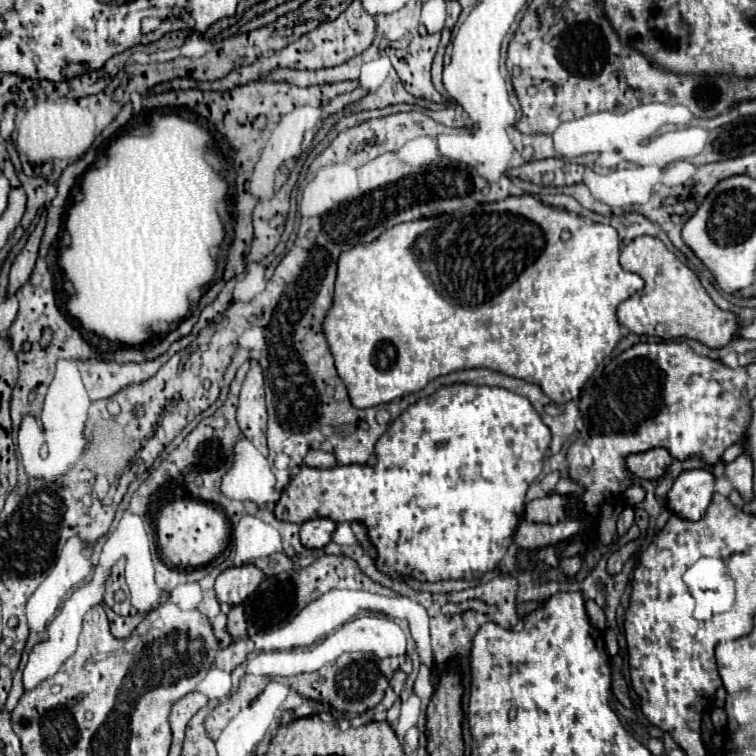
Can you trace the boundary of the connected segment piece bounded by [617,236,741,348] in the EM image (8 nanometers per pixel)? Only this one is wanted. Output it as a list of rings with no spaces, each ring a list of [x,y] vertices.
[[[639,236],[621,250],[621,268],[635,272],[645,280],[645,288],[635,294],[633,300],[625,300],[617,308],[617,318],[621,326],[639,336],[659,336],[669,338],[693,338],[707,348],[723,348],[739,332],[739,318],[733,312],[721,310],[705,292],[699,278],[665,248],[659,238]]]

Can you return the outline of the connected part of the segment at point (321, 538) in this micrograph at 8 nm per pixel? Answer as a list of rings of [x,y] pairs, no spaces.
[[[313,518],[301,524],[301,544],[305,548],[323,548],[331,542],[335,522],[329,518]]]

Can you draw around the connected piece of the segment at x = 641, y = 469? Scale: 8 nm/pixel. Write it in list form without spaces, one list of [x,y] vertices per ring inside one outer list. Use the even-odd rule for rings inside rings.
[[[653,448],[653,450],[641,452],[641,454],[631,454],[627,458],[627,468],[637,478],[657,480],[657,478],[661,478],[665,474],[665,466],[669,468],[671,462],[673,462],[673,458],[669,456],[669,450]]]

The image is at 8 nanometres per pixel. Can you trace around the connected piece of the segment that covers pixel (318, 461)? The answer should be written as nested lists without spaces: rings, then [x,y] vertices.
[[[309,450],[309,454],[305,456],[305,464],[313,468],[331,468],[335,466],[335,456],[323,450]]]

